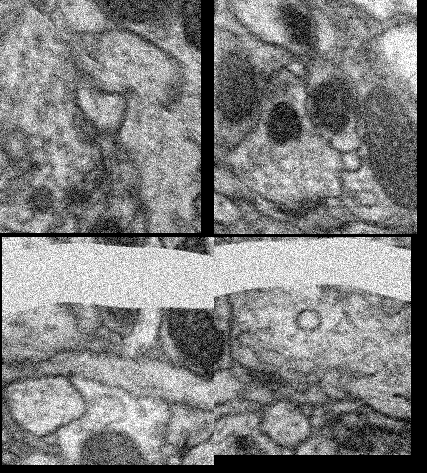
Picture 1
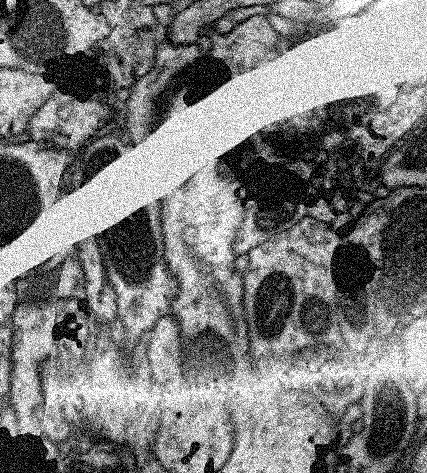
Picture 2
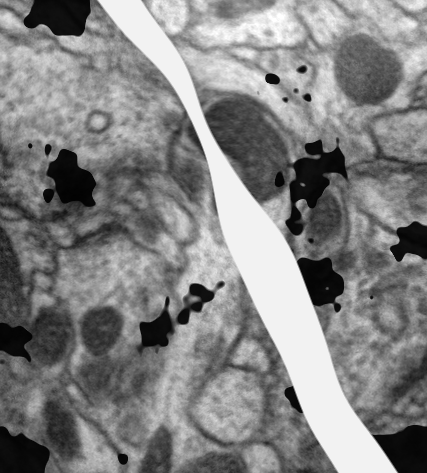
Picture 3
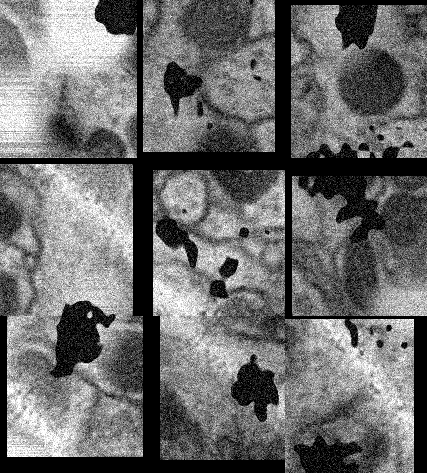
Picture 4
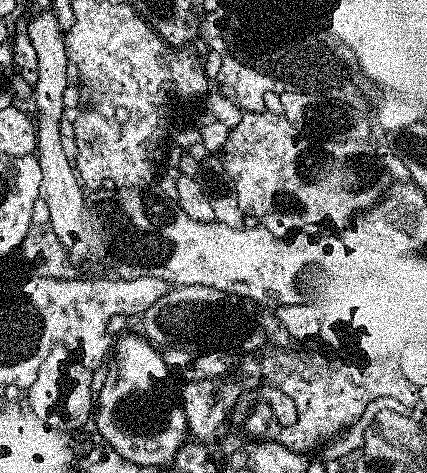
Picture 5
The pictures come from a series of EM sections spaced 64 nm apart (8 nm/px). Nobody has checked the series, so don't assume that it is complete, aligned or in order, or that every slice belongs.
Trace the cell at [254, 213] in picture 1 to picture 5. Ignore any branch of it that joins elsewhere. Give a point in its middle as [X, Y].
[189, 166]

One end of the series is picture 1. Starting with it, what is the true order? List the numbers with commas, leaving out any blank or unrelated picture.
1, 3, 5, 4, 2

